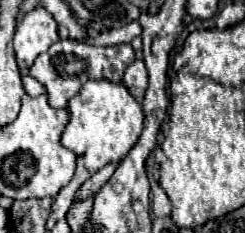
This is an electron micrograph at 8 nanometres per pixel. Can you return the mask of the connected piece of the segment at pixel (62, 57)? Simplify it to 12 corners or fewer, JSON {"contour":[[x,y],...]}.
{"contour":[[59,40],[31,66],[49,104],[67,108],[83,82],[121,82],[131,44]]}

